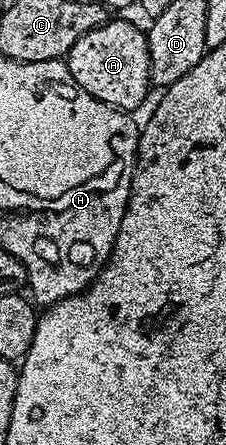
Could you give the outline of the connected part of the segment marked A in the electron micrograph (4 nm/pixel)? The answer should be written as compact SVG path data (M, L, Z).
M108 18L107 22L97 29L82 35L67 52L65 62L76 87L97 97L101 102L109 104L110 107L119 108L120 111L134 112L134 107L139 107L146 101L147 91L152 90L146 30L142 26L134 27L127 19Z

